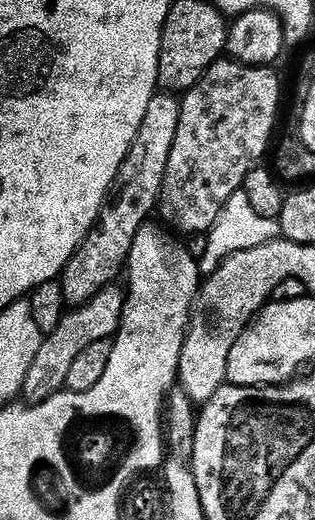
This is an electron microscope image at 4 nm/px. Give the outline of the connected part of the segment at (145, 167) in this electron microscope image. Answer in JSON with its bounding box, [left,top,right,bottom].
[59,93,181,305]

